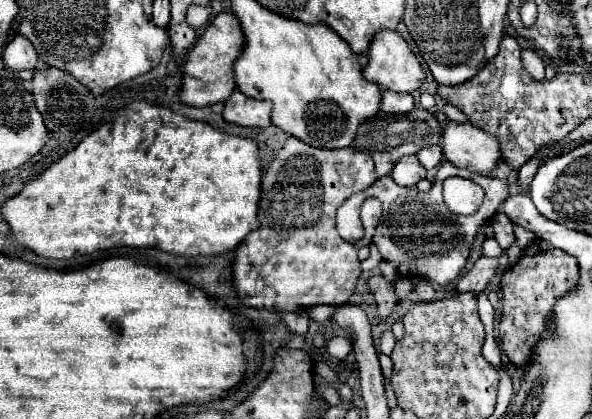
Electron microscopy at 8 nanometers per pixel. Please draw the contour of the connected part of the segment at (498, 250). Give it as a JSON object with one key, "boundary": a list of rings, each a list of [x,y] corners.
{"boundary":[[[488,238],[483,243],[482,257],[499,257],[504,250],[499,246],[494,238]]]}

